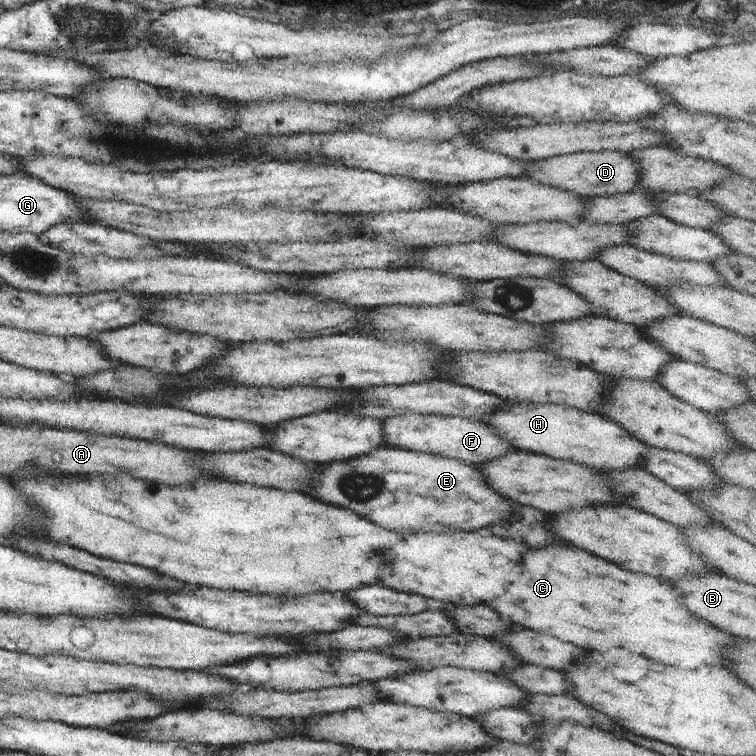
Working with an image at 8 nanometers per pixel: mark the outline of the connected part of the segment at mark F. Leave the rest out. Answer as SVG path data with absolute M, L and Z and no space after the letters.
M404 413L397 417L388 417L383 421L383 435L390 447L440 455L475 466L485 464L488 459L495 459L513 450L511 444L498 437L486 423L446 415Z

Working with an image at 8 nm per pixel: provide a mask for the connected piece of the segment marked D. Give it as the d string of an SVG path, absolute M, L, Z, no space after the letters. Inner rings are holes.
M603 150L558 155L541 161L531 161L526 178L583 199L591 199L597 196L614 196L632 192L639 185L639 175L639 164L631 155Z

